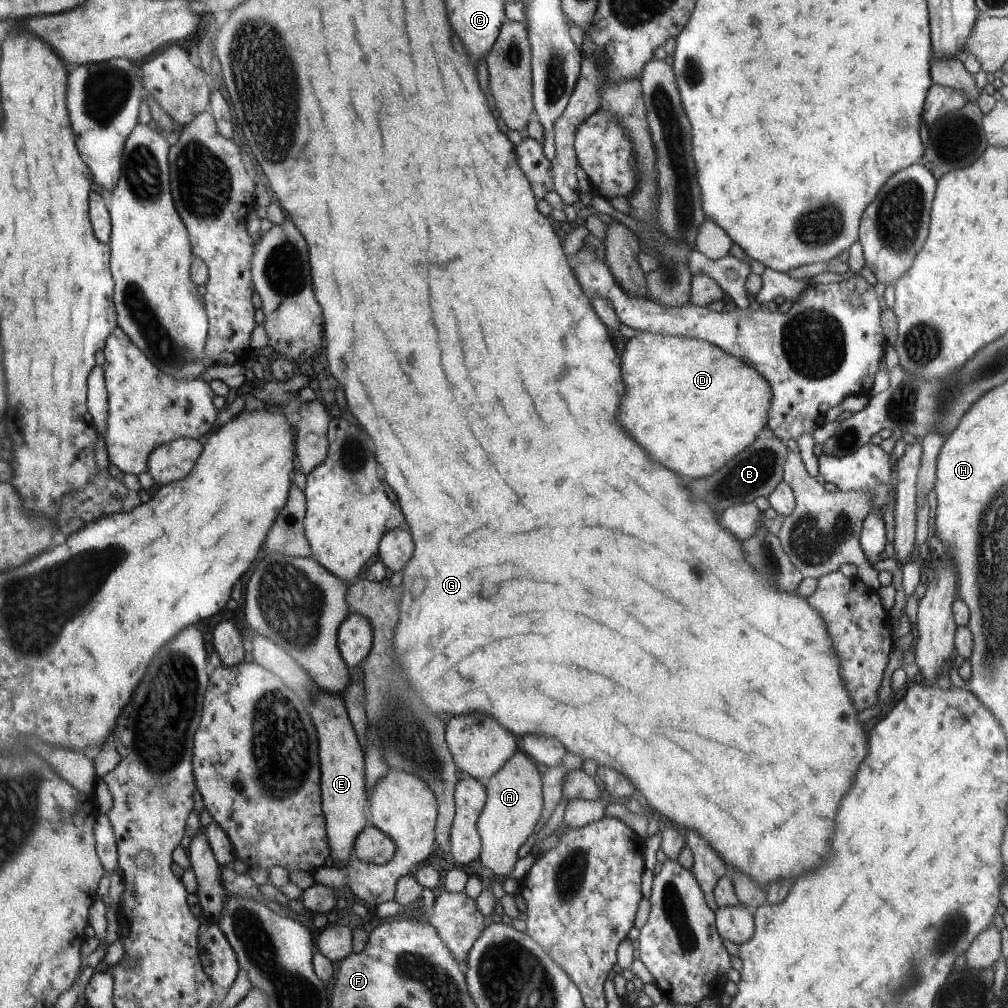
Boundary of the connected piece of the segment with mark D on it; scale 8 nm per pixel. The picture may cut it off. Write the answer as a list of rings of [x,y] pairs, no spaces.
[[[639,331],[630,333],[622,360],[623,374],[626,374],[626,398],[622,400],[620,418],[622,424],[656,462],[674,470],[686,482],[717,473],[756,441],[762,424],[766,426],[766,420],[769,420],[774,398],[769,382],[753,366],[714,346],[714,343]]]

